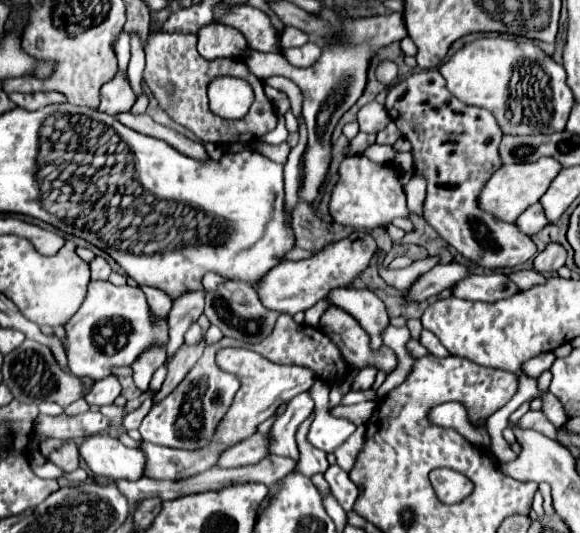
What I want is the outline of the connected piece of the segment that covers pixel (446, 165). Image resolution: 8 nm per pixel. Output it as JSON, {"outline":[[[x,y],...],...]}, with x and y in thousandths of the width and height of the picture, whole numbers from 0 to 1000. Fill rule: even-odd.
{"outline":[[[657,113],[650,120],[647,146],[671,161],[664,203],[695,259],[709,266],[712,315],[736,341],[736,368],[729,375],[733,417],[747,424],[791,477],[836,503],[884,503],[922,480],[926,465],[919,450],[895,435],[888,420],[850,413],[850,405],[822,390],[822,360],[829,360],[836,338],[864,315],[857,278],[867,251],[850,214],[791,191],[767,165],[767,150],[753,128],[716,135],[688,150],[684,120]],[[826,420],[840,428],[840,447],[833,450],[822,450]]]}

